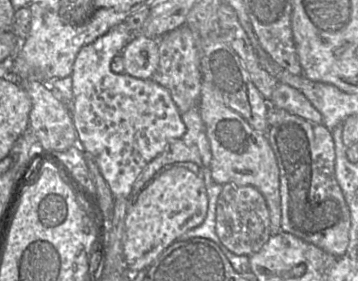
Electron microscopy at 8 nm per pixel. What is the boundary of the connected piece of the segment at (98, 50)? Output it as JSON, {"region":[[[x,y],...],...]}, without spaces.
{"region":[[[125,22],[119,23],[82,47],[73,64],[70,113],[78,145],[96,162],[115,198],[128,198],[136,180],[168,142],[181,139],[186,127],[169,91],[151,79],[112,72],[112,59],[121,54],[132,37]]]}

